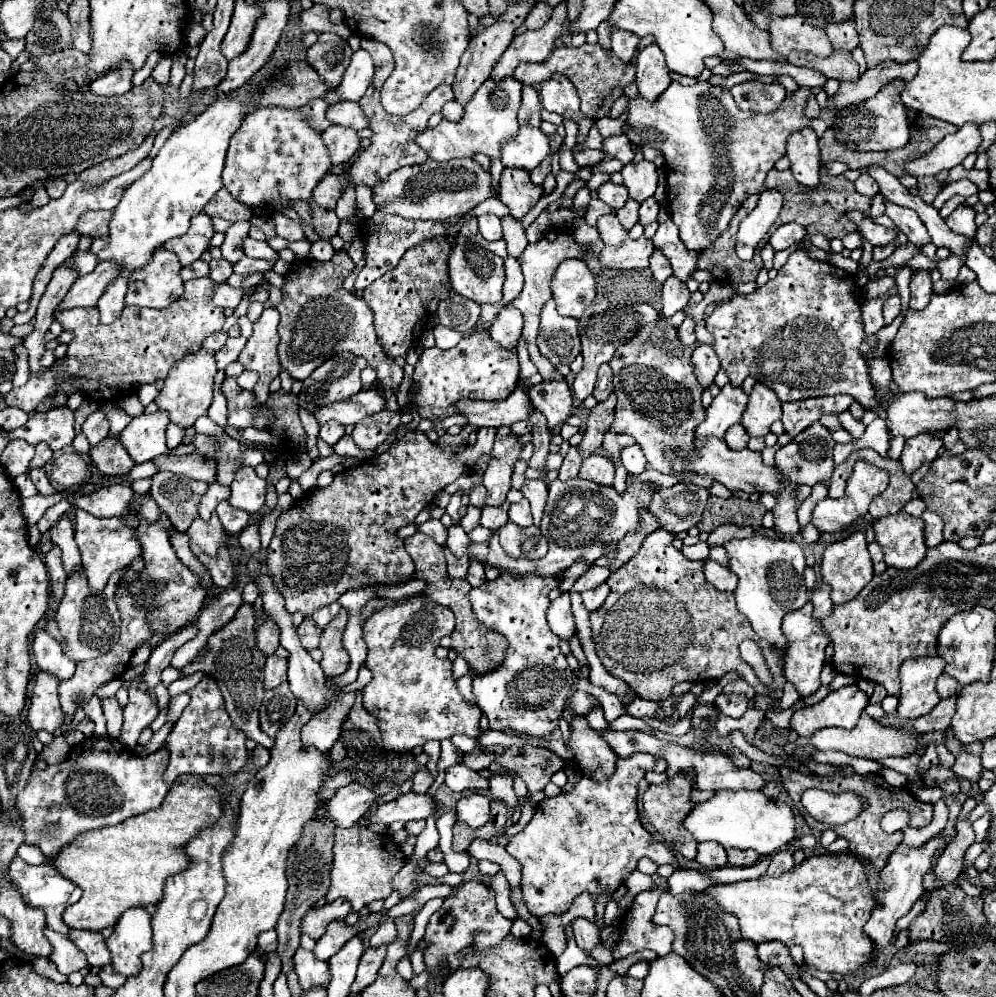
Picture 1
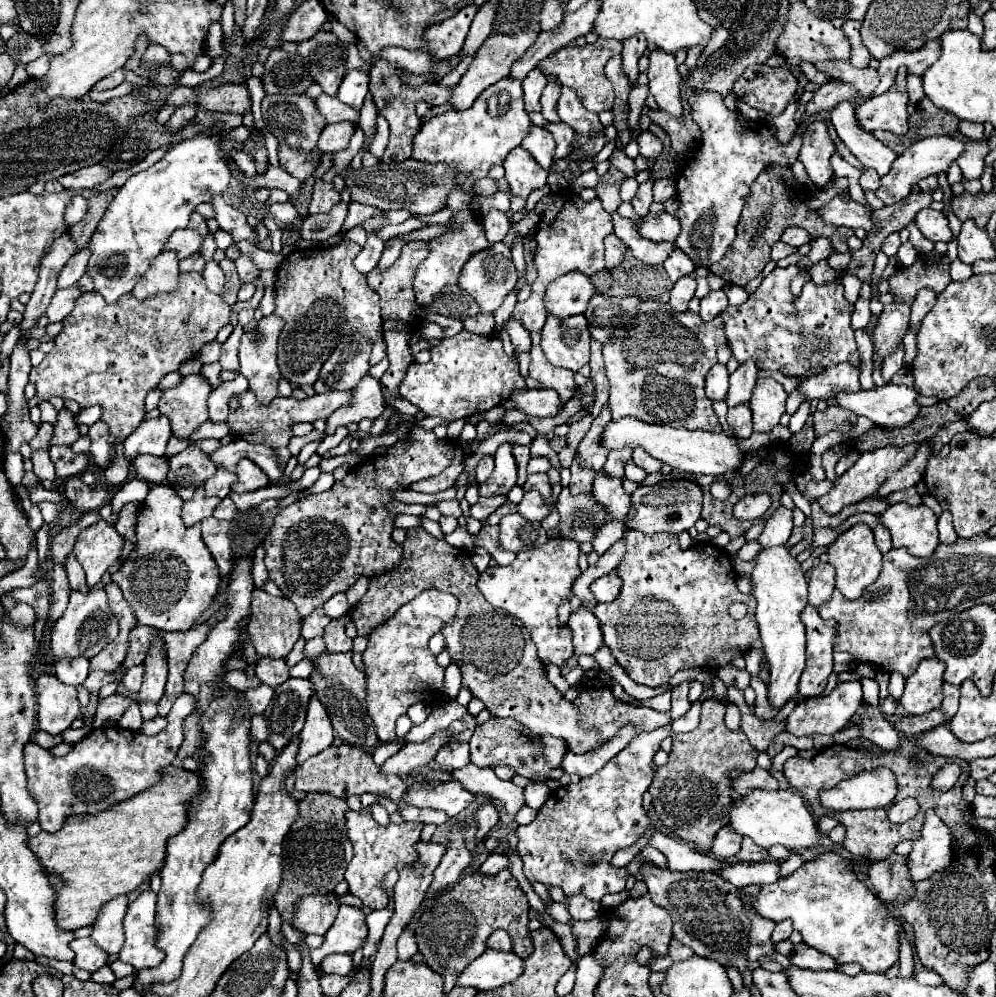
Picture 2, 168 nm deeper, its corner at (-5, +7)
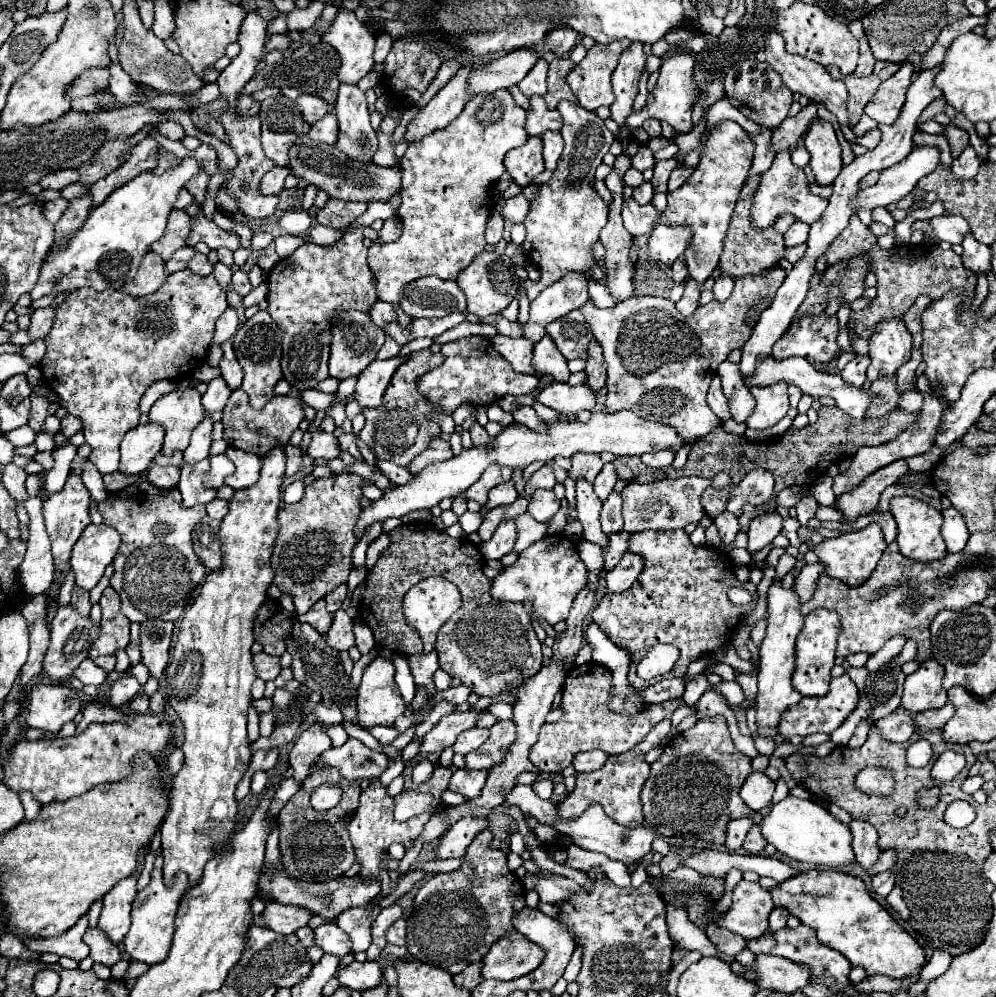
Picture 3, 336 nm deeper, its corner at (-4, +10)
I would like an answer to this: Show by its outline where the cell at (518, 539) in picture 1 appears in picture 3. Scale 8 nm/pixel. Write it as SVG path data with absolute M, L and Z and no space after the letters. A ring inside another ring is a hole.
M506 520L498 526L498 530L488 542L480 544L480 552L486 560L500 560L502 556L514 550L514 542L516 542L516 524L514 520Z

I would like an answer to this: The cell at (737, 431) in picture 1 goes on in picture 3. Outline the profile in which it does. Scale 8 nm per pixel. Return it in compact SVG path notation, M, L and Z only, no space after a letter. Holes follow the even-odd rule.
M728 360L722 362L718 366L718 376L722 380L722 390L724 390L724 396L728 400L732 418L736 422L744 422L752 414L754 400L752 400L750 388L746 388L742 382L742 374L738 370L738 364L732 364Z

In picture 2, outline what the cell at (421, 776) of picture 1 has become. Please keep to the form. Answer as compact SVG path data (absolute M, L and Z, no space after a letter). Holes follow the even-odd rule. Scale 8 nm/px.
M451 743L439 749L435 761L451 769L463 769L465 765L469 765L469 743Z

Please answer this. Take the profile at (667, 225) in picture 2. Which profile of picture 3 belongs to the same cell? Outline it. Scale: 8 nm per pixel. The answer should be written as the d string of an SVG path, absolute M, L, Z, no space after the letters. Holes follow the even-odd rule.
M624 198L622 200L622 218L624 218L624 226L626 230L638 238L642 234L650 234L652 232L652 224L658 220L658 212L652 204L640 206L634 198Z

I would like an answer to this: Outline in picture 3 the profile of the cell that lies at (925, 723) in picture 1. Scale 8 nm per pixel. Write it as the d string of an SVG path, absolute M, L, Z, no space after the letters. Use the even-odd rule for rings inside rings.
M894 712L874 724L886 742L904 742L912 736L912 716Z

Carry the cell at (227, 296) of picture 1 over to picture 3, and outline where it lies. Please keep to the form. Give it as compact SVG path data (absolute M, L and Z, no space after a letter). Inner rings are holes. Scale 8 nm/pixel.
M196 252L196 254L192 256L188 268L190 268L192 272L196 272L196 274L202 274L202 276L212 274L212 270L214 270L214 266L208 262L208 258L206 258L204 254L200 254L200 252Z

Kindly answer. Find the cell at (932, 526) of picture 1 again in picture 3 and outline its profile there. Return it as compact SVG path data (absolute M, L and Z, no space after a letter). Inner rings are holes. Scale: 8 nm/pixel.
M948 508L948 510L942 510L942 516L944 516L942 536L946 540L948 552L962 552L970 538L970 532L966 528L962 514L956 508Z

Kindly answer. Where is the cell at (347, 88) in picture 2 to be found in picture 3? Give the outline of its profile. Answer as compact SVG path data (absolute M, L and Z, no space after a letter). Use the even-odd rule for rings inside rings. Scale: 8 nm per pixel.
M340 86L334 106L340 124L336 148L356 164L372 164L374 152L378 150L378 138L370 124L370 112L366 106L366 96L358 86Z

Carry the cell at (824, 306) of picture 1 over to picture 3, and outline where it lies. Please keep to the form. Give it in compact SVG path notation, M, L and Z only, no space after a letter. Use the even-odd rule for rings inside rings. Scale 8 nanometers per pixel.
M800 316L788 328L788 332L774 344L772 356L784 360L790 356L802 356L810 364L830 362L838 354L838 318L820 316Z

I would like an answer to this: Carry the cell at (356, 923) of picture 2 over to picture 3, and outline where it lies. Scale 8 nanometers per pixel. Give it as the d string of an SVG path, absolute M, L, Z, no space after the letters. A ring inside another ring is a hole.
M374 906L366 908L350 908L338 916L338 926L352 938L352 952L368 950L372 936L370 928L374 922Z

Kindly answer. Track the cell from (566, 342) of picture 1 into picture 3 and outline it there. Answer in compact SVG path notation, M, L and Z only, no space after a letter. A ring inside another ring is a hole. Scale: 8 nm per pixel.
M578 310L568 312L568 316L562 316L560 320L554 320L548 324L546 332L556 342L558 350L564 354L566 360L588 356L588 342L592 340L592 330L588 328L588 322Z

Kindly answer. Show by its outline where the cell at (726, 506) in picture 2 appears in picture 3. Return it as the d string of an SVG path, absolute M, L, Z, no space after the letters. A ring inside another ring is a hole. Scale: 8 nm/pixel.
M822 406L818 410L818 420L814 424L808 424L808 426L798 428L798 430L788 430L784 436L764 440L764 442L750 442L744 436L726 432L720 425L704 438L700 438L700 440L696 440L692 444L688 462L680 470L674 470L674 468L664 468L664 470L648 468L638 456L618 456L614 460L614 466L616 466L618 478L624 480L624 482L652 482L652 480L662 480L662 478L668 478L668 476L670 478L680 478L680 476L704 476L704 478L710 478L710 472L728 472L730 478L732 478L732 484L729 487L724 488L724 490L716 490L716 488L708 486L704 490L704 494L702 494L702 506L704 506L706 514L710 518L716 518L720 512L726 510L726 500L728 500L729 492L750 470L764 468L764 470L770 470L774 474L776 488L774 488L771 498L774 501L776 498L774 494L777 496L778 492L784 490L784 488L796 484L800 486L807 485L808 487L814 484L828 470L830 464L838 462L838 458L840 460L852 458L862 446L878 446L878 444L890 442L912 420L916 420L916 414L908 414L908 412L902 412L898 408L894 412L890 412L882 420L868 420L868 418L852 420L852 416L846 416L836 406Z

